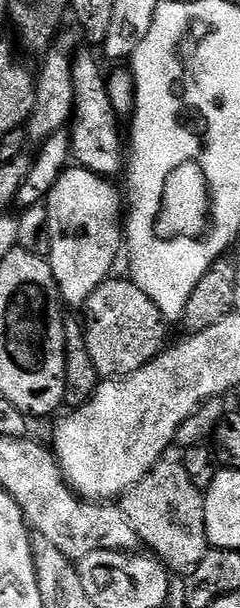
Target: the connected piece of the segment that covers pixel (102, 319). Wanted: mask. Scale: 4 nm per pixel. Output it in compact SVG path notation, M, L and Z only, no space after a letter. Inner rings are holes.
M117 278L103 280L95 293L87 297L83 308L87 351L95 369L105 379L119 379L122 375L143 369L143 365L147 365L167 347L167 320L159 313L155 301L151 301L151 297L147 297L147 293L143 293L143 289L139 289L132 278Z

